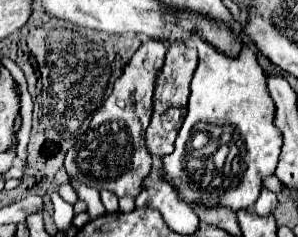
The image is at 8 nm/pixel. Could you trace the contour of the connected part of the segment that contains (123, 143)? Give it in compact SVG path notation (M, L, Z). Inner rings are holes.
M145 39L125 73L115 81L113 93L107 97L103 107L93 115L87 133L67 151L65 169L69 177L95 189L107 189L117 197L137 197L141 185L151 171L151 157L145 149L145 125L151 119L151 97L153 81L163 65L167 41Z

